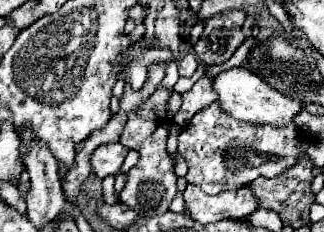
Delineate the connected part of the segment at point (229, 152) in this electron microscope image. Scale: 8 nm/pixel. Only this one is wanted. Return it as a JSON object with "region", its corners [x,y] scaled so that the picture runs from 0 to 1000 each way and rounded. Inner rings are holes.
{"region":[[[657,444],[614,478],[552,582],[552,668],[583,703],[577,789],[620,806],[639,841],[701,815],[744,815],[793,763],[855,763],[935,668],[923,642],[923,565],[910,539],[843,556],[836,539],[787,539],[725,522]]]}

